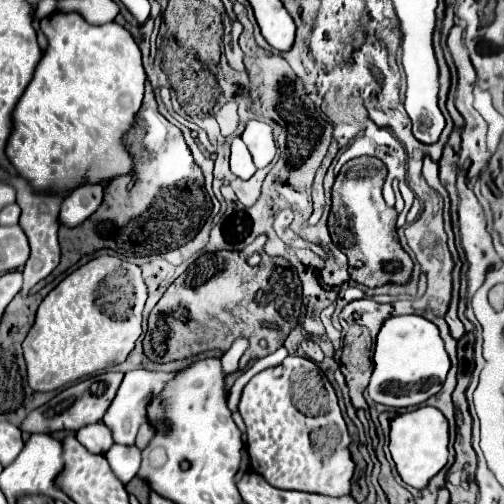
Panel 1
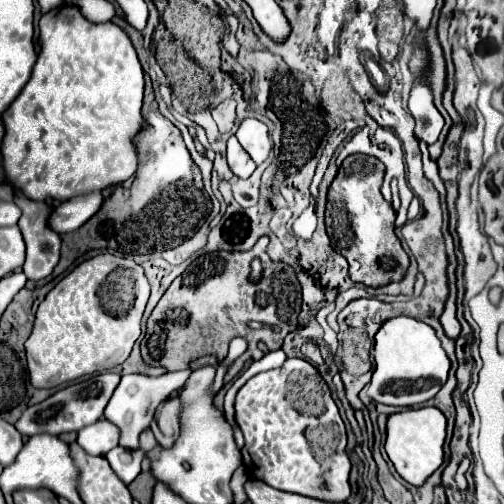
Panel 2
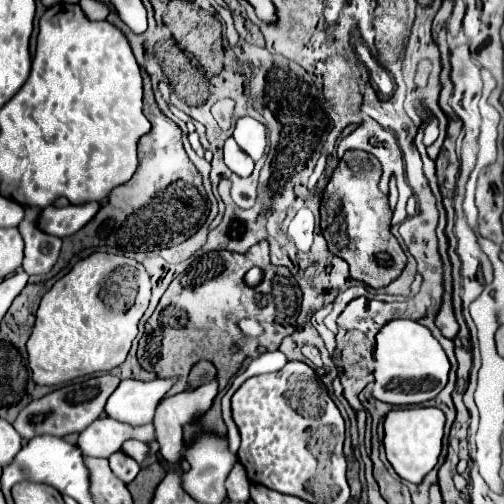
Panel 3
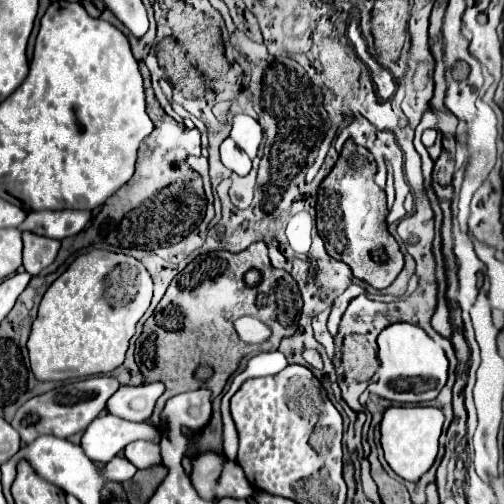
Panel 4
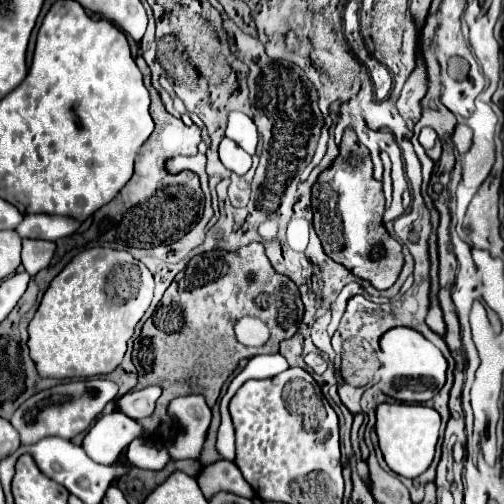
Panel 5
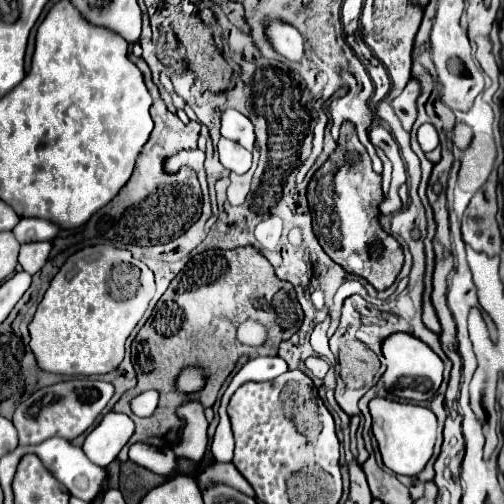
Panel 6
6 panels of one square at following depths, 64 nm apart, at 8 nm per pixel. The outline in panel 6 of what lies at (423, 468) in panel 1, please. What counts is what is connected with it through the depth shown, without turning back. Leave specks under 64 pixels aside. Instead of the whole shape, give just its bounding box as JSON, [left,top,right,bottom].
[368,398,436,476]

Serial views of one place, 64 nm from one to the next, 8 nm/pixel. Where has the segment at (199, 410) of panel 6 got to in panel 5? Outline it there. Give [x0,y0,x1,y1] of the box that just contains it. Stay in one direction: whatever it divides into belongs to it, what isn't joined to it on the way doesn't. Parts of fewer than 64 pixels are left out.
[168,394,210,460]

